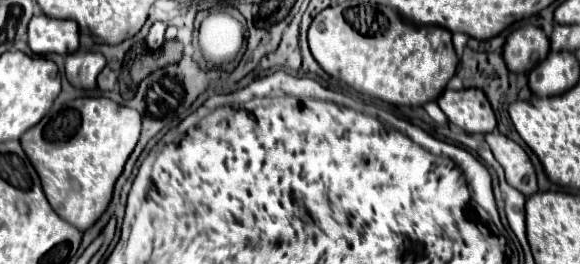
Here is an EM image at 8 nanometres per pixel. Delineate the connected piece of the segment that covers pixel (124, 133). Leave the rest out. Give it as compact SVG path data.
M77 98L63 106L63 116L61 110L57 114L43 116L33 128L29 128L21 136L21 146L41 178L41 186L47 200L51 202L51 208L67 222L79 226L79 230L85 232L91 224L95 224L95 220L105 212L107 204L111 202L115 180L123 172L125 160L133 152L139 140L139 132L141 116L137 110L121 106L109 98Z

